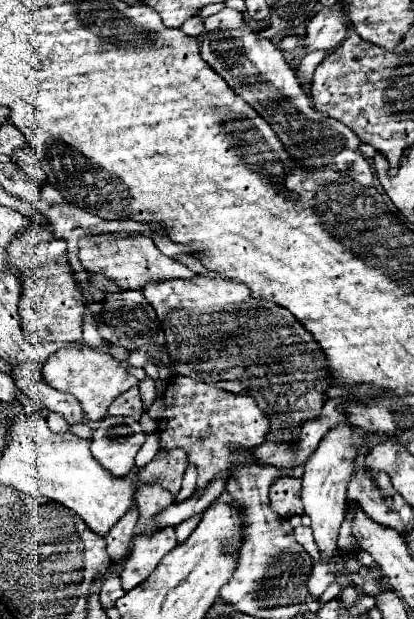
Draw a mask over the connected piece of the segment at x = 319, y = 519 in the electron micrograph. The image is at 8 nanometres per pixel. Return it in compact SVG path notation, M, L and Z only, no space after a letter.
M340 425L320 441L316 453L308 457L304 463L304 477L302 477L302 503L304 503L304 513L312 519L312 531L314 531L314 541L320 551L320 559L312 561L312 573L308 579L308 593L314 599L320 599L322 593L328 589L328 585L336 579L336 575L328 569L328 561L336 555L336 537L338 529L346 517L346 487L354 471L354 461L356 461L356 451L358 445L366 439L366 435L360 435L356 429L350 425Z

